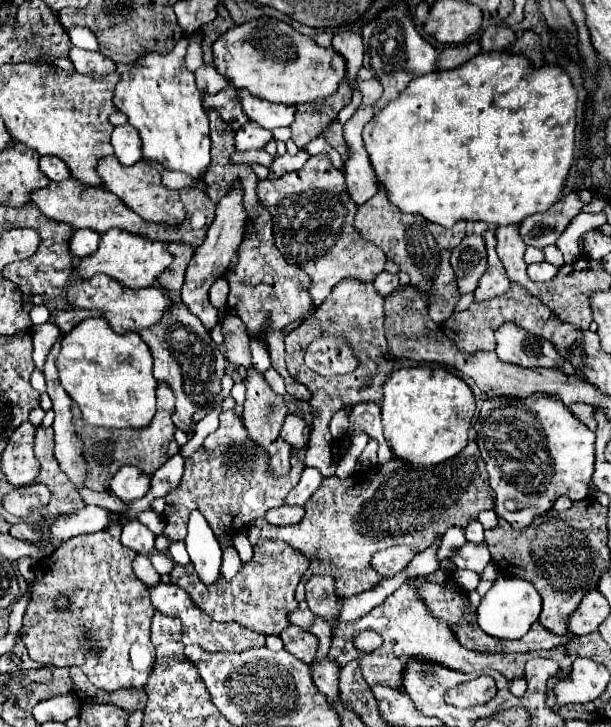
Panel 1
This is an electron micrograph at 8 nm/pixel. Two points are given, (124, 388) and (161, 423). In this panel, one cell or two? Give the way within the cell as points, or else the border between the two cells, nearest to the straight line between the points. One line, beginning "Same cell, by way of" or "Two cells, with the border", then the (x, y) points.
Two cells, with the border (81, 413), (84, 422), (92, 426), (109, 429), (143, 428), (148, 426), (156, 415), (156, 390), (159, 383)

